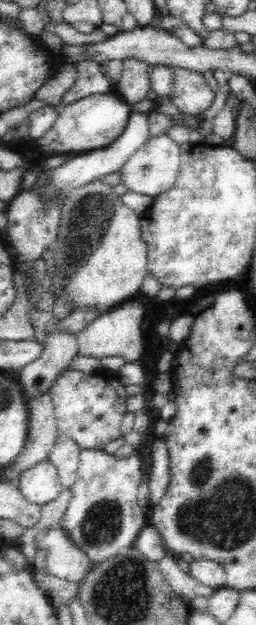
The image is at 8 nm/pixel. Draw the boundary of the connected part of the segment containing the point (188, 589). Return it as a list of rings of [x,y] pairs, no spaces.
[[[169,551],[161,561],[157,561],[157,567],[163,574],[165,581],[179,594],[185,602],[190,602],[195,597],[209,597],[217,587],[209,587],[193,579],[187,572],[177,567],[177,561]]]

